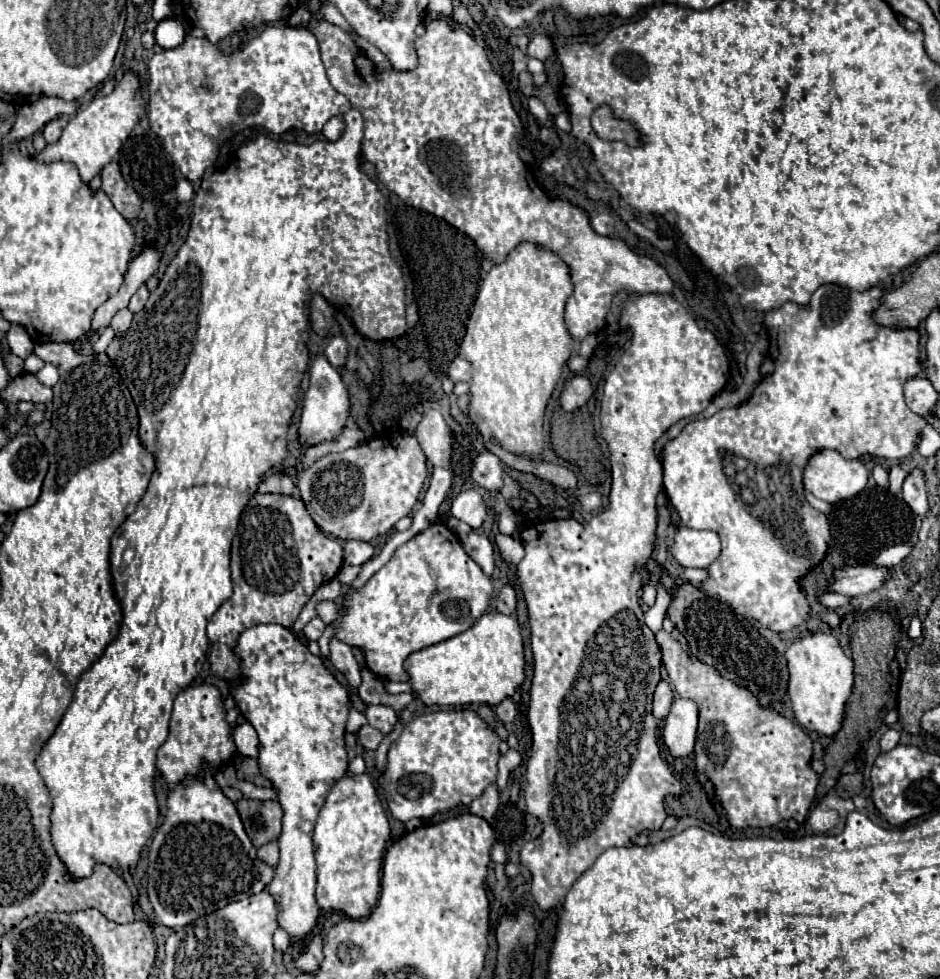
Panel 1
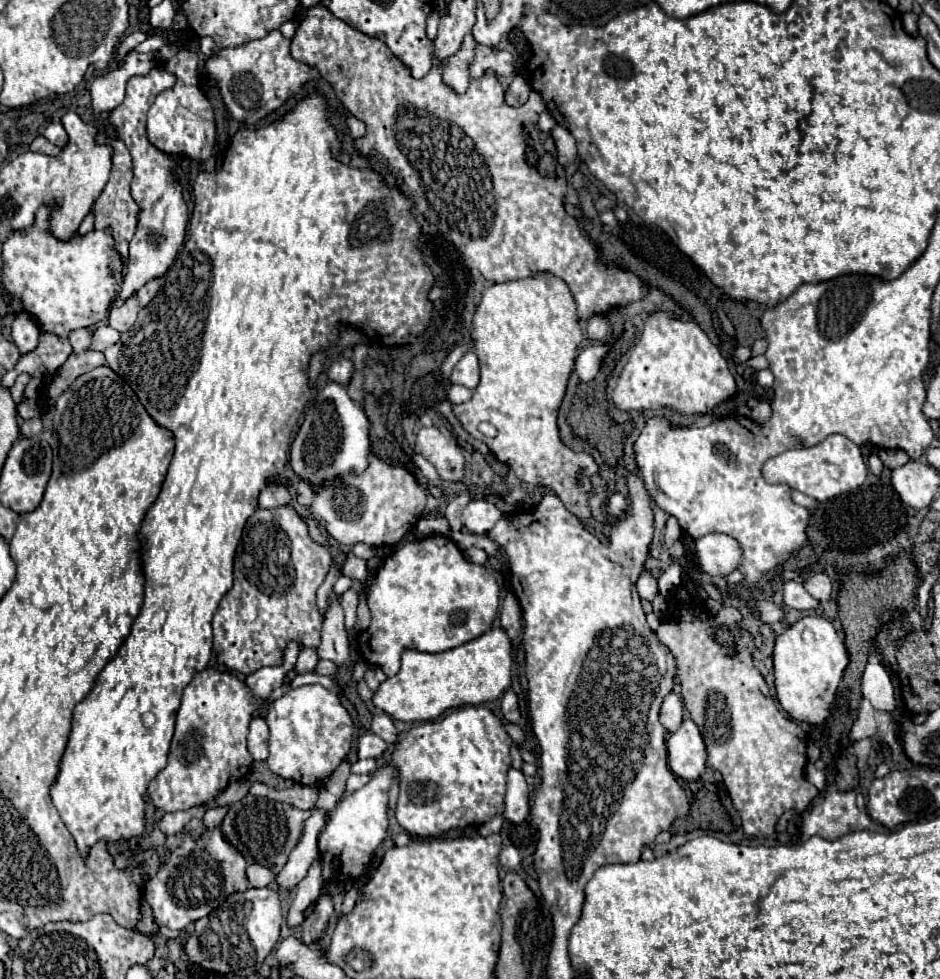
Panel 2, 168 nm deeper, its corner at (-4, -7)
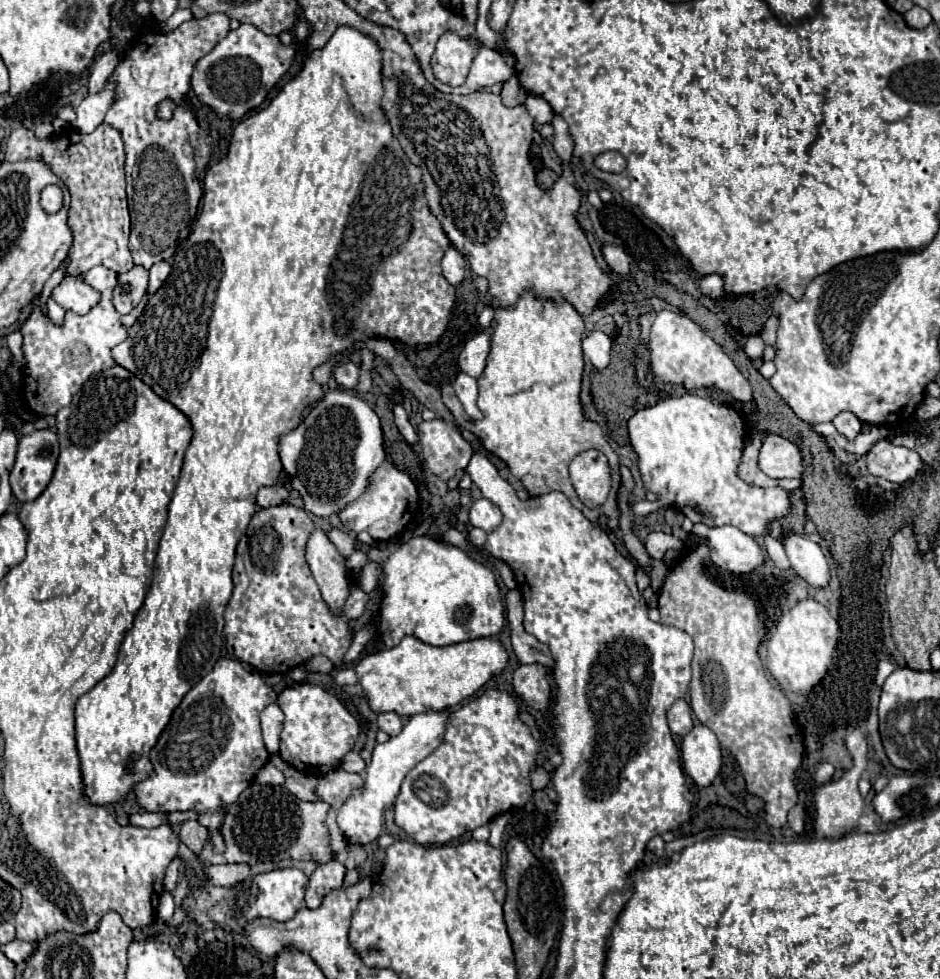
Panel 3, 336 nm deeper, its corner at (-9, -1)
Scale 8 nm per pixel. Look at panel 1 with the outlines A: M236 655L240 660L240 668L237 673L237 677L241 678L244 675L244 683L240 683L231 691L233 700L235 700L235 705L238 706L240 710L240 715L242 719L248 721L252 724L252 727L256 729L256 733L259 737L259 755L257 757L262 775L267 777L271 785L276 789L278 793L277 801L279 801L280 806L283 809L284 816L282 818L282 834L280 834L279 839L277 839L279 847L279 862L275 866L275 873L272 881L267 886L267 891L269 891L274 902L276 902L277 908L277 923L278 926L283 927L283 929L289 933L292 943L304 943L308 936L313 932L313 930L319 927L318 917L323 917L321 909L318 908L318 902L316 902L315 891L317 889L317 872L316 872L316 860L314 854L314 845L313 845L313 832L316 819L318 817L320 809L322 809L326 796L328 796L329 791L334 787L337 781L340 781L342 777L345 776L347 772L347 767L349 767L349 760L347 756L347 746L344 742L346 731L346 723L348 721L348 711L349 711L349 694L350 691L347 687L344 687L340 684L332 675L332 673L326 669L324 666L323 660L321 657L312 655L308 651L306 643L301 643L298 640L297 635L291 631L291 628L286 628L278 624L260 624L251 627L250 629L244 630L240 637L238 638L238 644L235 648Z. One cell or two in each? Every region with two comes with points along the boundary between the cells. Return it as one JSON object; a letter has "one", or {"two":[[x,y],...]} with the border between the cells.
{"A":"one"}

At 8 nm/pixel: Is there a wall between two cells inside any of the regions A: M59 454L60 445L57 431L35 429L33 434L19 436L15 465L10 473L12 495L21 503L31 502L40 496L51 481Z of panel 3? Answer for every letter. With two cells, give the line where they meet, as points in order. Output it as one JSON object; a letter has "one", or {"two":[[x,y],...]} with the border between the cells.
{"A":"one"}

